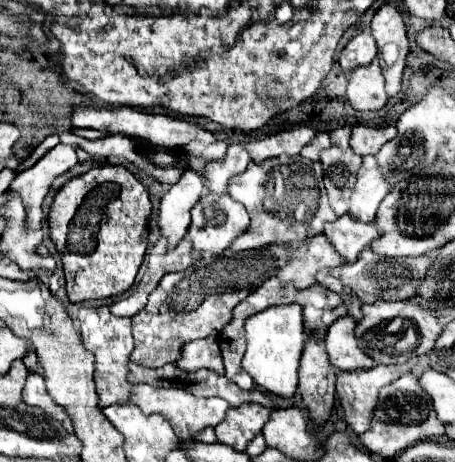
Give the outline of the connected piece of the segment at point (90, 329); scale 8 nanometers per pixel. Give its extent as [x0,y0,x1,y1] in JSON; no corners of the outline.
[79,306,135,406]

